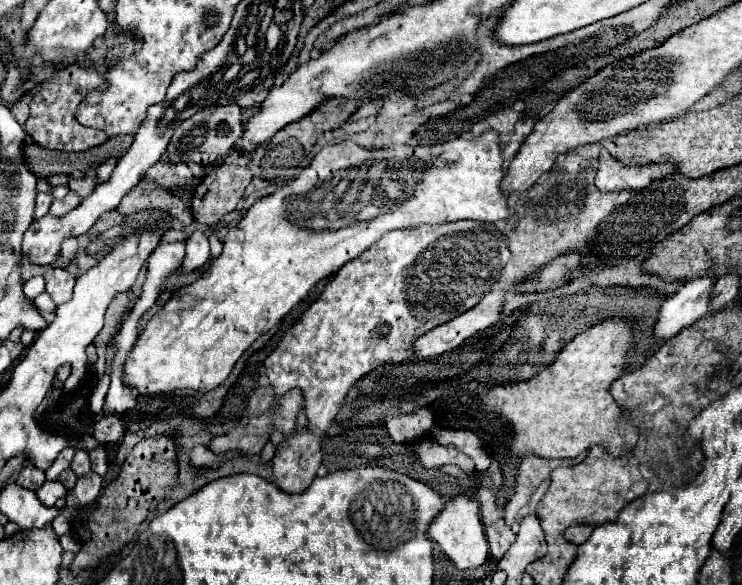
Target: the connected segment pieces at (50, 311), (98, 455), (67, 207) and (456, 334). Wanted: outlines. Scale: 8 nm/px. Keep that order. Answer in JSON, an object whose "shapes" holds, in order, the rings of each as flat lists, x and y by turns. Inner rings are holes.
{"shapes":[[[44,292,44,294,40,294,34,302,36,302,36,308,38,308,40,316,46,320,46,324,52,324,54,316,56,316,56,304,52,302,52,298]],[[98,446,96,450,90,452,90,460,92,460,92,470,100,476,104,476,108,472,108,464,106,464,106,452,102,446]],[[70,192,66,198,62,198,62,200,54,200,54,202,52,202,50,214,52,214,52,216,62,216,64,212,74,210,80,202,82,202,82,198,80,198,76,192]],[[492,290,468,312,416,338,412,344,414,346,412,358,436,358,444,352,458,348,466,338,474,336,476,332,490,328,500,316,502,300,504,292]]]}

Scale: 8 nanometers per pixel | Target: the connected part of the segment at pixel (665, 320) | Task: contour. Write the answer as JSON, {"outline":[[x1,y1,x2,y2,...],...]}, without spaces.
{"outline":[[694,278,678,288,658,310,652,336,658,340,670,340,680,330,694,324,694,320,710,312,712,298,712,278]]}

